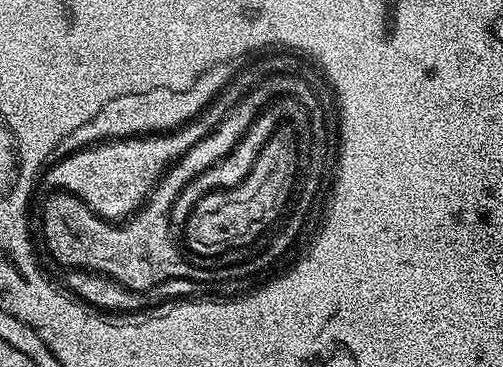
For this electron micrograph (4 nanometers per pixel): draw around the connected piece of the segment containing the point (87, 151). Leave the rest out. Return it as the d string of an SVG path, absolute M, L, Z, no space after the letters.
M229 86L221 90L196 115L195 120L182 124L171 132L145 134L135 138L109 138L69 151L43 173L42 184L48 190L74 194L79 203L98 213L104 220L123 222L144 206L145 200L152 195L153 188L165 172L182 158L182 154L186 154L186 150L190 150L190 146L194 146L194 142L202 142L206 134L213 132L241 98L242 92L235 86Z

